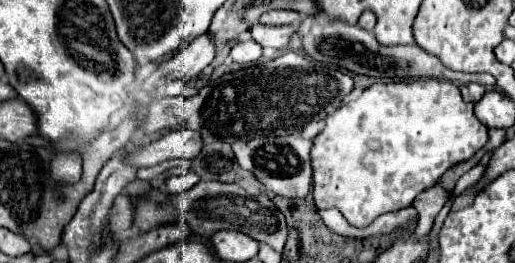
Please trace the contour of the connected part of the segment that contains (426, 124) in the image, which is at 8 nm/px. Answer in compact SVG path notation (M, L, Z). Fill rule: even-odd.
M403 79L375 83L355 101L325 119L325 127L311 147L311 195L317 209L339 209L353 227L367 227L379 215L409 207L413 199L433 187L457 163L471 159L489 139L489 129L475 117L473 103L463 101L459 89L443 79Z

